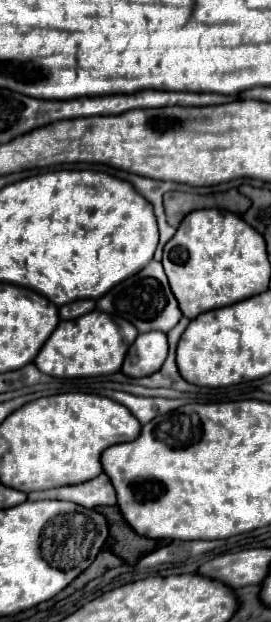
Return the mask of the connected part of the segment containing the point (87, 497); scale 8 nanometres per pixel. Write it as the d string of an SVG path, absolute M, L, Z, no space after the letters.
M99 474L97 478L83 482L83 484L75 484L75 486L61 486L61 488L53 488L53 490L31 492L31 494L27 494L27 498L29 500L45 500L45 498L71 500L75 504L83 504L85 508L115 506L117 504L115 488L113 488L107 474Z

